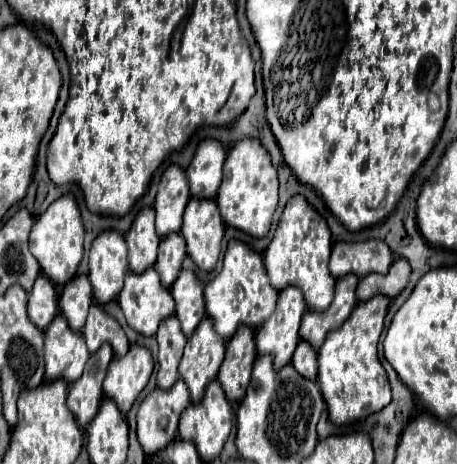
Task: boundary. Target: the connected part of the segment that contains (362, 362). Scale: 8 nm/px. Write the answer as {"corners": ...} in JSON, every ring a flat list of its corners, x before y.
{"corners":[[374,295,362,301,352,311,352,317,344,321,336,333,328,333,324,345,318,353,318,383,328,405,330,421,336,425,346,425,360,421,380,409,384,409,392,395,388,375,378,359,378,339,384,329,384,315,388,311,390,299,384,295]]}

